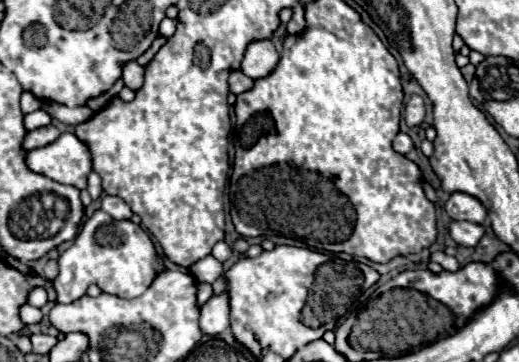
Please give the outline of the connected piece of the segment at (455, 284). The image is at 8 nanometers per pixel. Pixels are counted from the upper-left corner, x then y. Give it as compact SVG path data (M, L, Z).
M469 263L465 267L461 267L457 273L447 273L447 271L441 271L441 273L431 273L429 269L425 271L403 271L399 273L397 277L393 277L391 281L387 281L385 285L381 285L383 291L389 291L389 289L395 289L395 287L409 287L409 289L417 289L441 303L445 303L448 307L451 307L451 311L455 314L455 328L460 328L471 318L471 315L491 303L491 299L495 297L497 293L497 277L495 273L483 265L483 263Z

